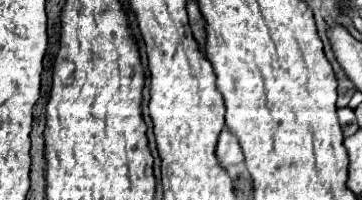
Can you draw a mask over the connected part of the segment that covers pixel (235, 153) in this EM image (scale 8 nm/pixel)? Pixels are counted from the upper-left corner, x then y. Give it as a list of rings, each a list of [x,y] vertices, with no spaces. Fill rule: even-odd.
[[[223,129],[219,135],[219,143],[217,143],[217,161],[221,167],[229,167],[229,165],[239,165],[243,163],[243,151],[239,147],[239,141],[227,131]]]

